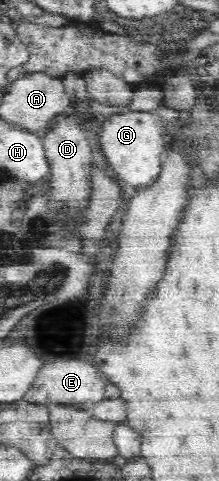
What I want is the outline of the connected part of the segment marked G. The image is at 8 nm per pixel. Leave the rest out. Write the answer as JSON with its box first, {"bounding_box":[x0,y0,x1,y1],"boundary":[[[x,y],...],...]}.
{"bounding_box":[97,106,182,186],"boundary":[[[159,106],[149,110],[123,109],[120,114],[111,114],[97,130],[100,131],[98,141],[101,150],[109,162],[111,174],[121,183],[131,186],[149,185],[155,181],[160,172],[160,164],[169,148],[169,142],[163,128],[167,124],[181,121],[182,112],[172,108]]]}

